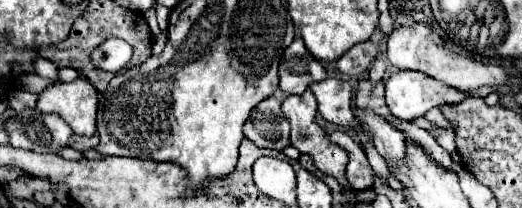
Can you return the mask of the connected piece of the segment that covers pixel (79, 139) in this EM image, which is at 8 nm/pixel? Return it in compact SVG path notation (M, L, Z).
M72 134L70 146L76 148L76 150L80 150L80 152L92 150L92 148L98 146L98 134L94 134L94 136L90 136L90 138L88 138L88 136L76 136L76 134Z

